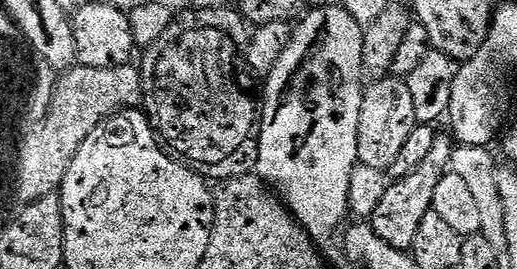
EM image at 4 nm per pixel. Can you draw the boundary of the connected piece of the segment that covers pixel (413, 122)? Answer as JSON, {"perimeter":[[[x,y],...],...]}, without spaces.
{"perimeter":[[[396,76],[368,83],[364,91],[363,108],[359,108],[357,160],[368,167],[387,172],[398,159],[403,144],[410,139],[412,130],[419,125],[415,116],[414,101],[411,100],[407,82]]]}

